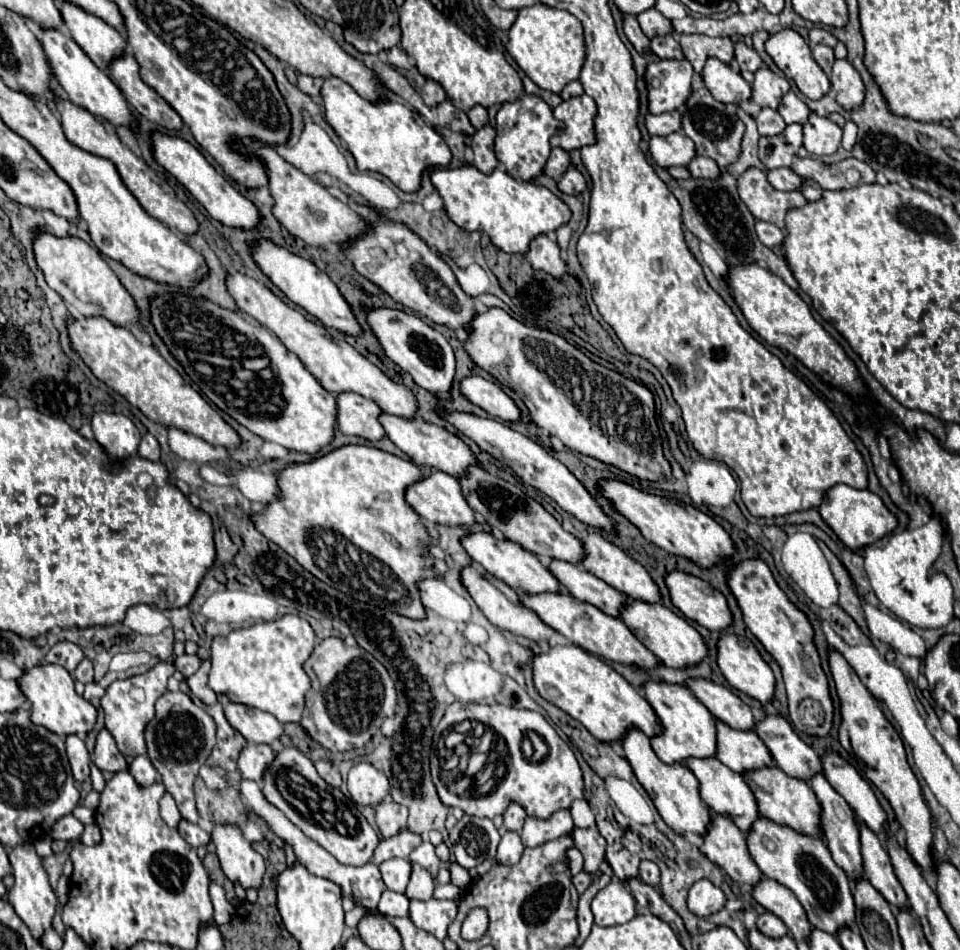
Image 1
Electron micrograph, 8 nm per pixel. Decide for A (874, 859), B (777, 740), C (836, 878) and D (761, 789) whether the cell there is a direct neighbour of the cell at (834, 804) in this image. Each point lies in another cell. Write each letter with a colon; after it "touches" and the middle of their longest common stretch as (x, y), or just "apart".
A: touches (860, 846)
B: touches (812, 775)
C: touches (833, 859)
D: touches (818, 803)

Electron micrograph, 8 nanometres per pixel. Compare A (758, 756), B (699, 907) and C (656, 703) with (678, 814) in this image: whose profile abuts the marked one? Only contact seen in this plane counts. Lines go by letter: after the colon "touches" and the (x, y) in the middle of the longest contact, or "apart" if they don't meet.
A: apart
B: apart
C: touches (660, 758)

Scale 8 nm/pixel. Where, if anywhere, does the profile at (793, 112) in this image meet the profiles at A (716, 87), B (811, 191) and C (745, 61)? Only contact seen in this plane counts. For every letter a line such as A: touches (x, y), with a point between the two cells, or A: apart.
A: apart
B: apart
C: apart

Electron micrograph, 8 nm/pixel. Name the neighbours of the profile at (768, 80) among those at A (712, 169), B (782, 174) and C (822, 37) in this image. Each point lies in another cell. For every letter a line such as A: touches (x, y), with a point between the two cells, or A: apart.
A: apart
B: apart
C: apart

